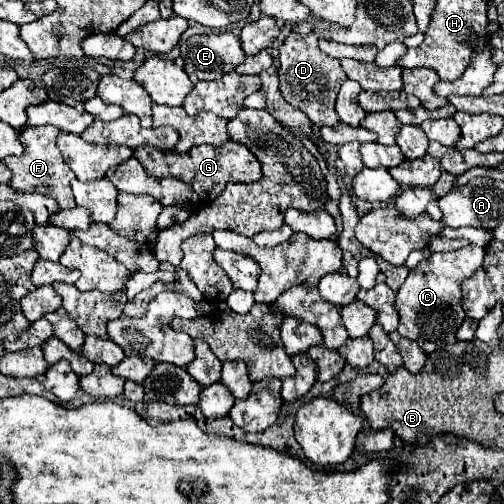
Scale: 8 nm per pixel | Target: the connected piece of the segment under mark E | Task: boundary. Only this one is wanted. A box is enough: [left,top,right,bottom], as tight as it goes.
[182,31,244,81]

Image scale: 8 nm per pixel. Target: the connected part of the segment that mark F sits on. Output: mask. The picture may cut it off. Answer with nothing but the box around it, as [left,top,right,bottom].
[4,125,76,209]

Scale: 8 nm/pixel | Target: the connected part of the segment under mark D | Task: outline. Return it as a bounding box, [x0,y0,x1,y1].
[280,33,346,127]

